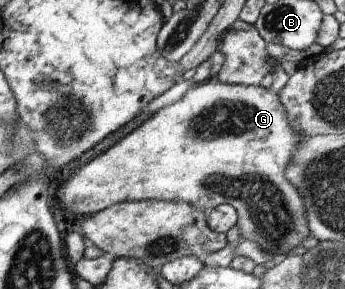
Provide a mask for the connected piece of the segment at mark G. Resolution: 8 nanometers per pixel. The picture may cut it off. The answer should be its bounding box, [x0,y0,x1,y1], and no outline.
[56,76,310,260]

